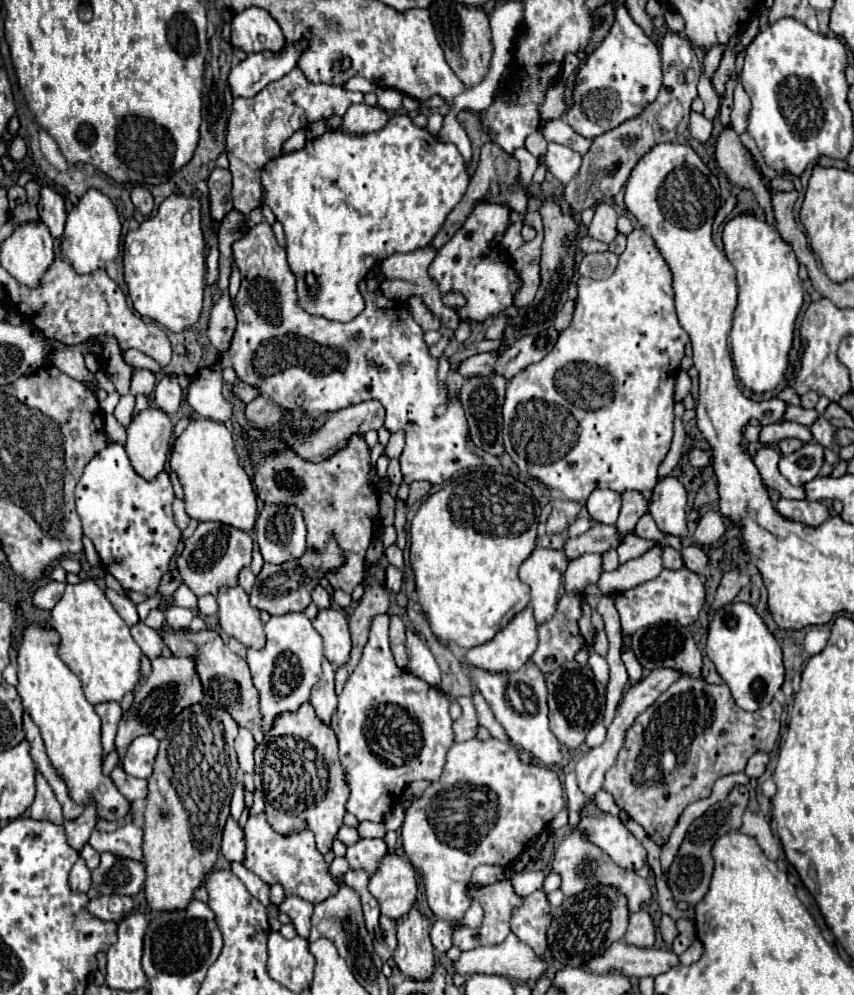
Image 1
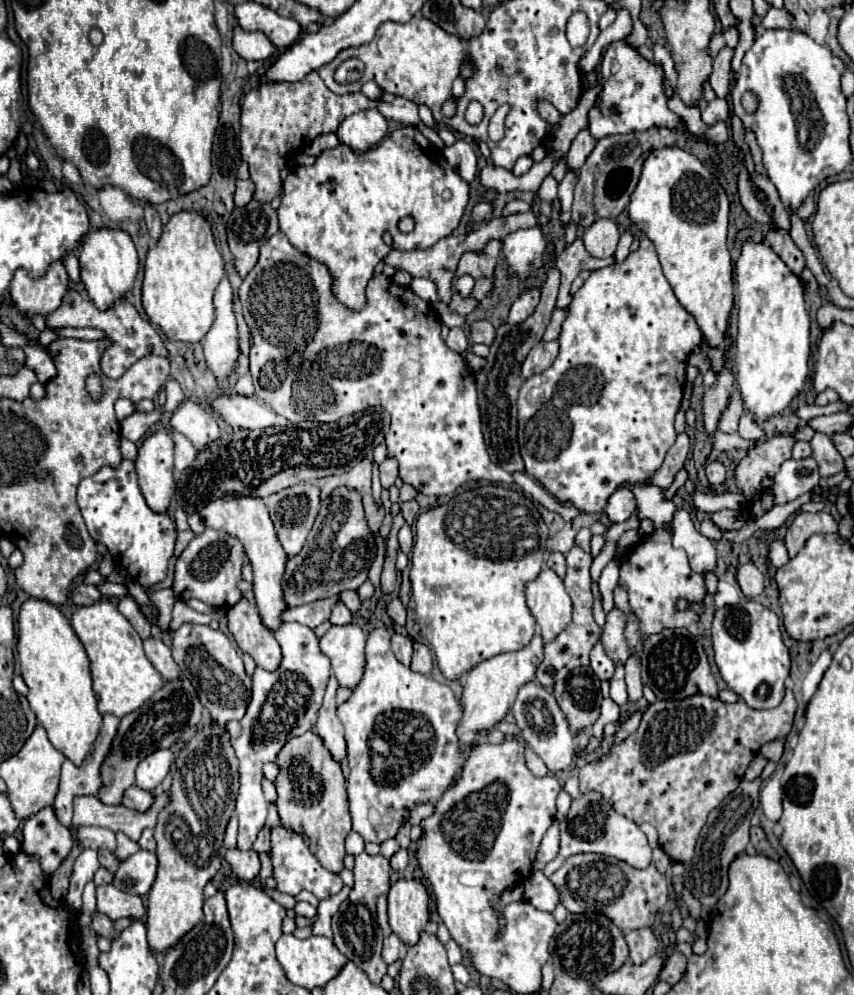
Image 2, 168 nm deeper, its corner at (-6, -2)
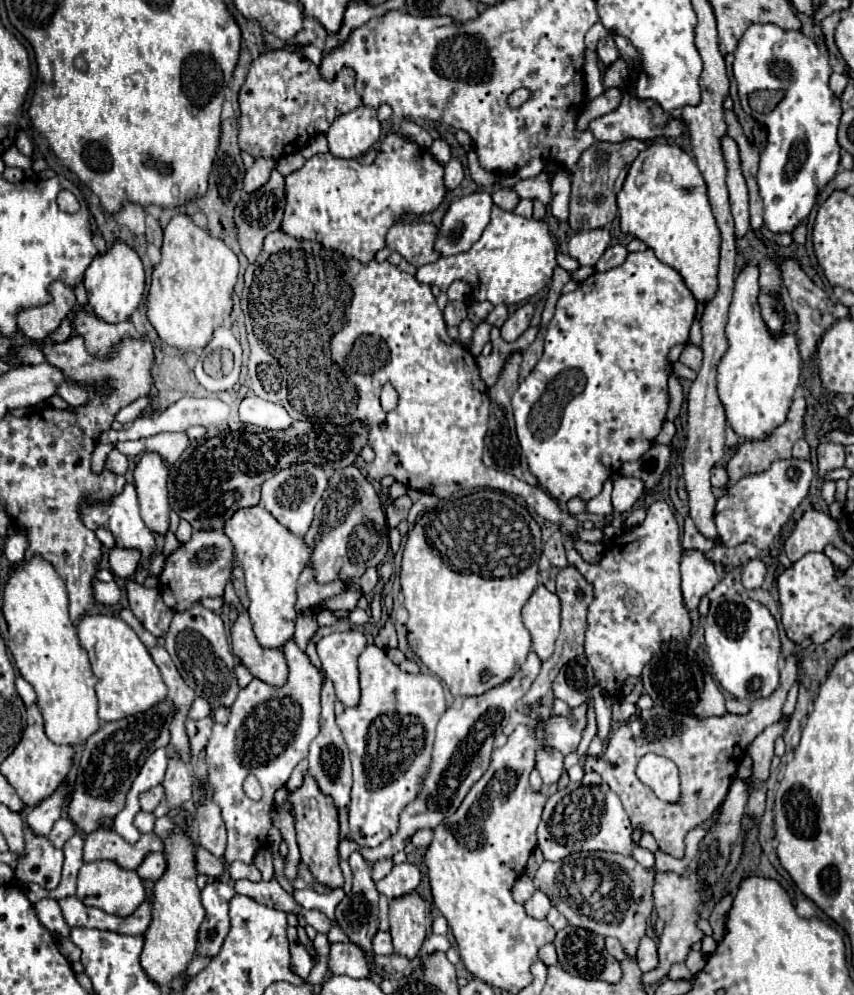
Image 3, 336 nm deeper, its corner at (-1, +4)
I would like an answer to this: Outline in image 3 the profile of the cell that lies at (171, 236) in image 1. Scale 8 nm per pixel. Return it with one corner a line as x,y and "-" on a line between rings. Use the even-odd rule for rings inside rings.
176,215
164,229
162,261
154,267
148,293
148,319
160,339
186,353
200,353
212,333
226,325
232,313
234,285
238,281
238,257
220,239
196,227
188,215

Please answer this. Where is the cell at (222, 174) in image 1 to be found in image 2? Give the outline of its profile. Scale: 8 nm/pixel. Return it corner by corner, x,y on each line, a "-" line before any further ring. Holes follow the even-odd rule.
237,179
235,181
235,207
245,207
253,197
253,183
247,179
247,181
241,181

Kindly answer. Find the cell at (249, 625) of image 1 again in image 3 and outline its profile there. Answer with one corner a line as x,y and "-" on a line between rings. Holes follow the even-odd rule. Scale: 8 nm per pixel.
240,613
232,627
232,651
252,677
274,687
282,687
286,683
288,665
284,653
278,649
260,649
260,643
252,633
248,613

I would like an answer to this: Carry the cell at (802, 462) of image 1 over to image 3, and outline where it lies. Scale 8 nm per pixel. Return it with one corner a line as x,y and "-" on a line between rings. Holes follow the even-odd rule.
788,459
774,461
768,471
746,475
728,487
716,505
716,525
722,545
736,547
740,543
752,543
758,549
770,549
782,527
790,521
792,513
806,499
812,477
814,469
810,461

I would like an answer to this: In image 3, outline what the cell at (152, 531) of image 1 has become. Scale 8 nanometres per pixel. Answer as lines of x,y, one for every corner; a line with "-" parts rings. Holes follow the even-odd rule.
126,485
122,495
114,497
108,505
86,505
82,509
82,521
88,529
96,531
98,527
108,527
116,539
116,547
126,547
126,549
138,549
142,553
142,561
148,561
148,557
152,555
154,551
154,533
144,525
142,517
140,517
140,511
138,511
138,499
136,499
136,491
134,491
134,485

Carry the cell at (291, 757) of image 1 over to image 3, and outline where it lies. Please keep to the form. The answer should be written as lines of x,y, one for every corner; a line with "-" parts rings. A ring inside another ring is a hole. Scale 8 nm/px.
306,775
304,785
290,793
290,803
292,803
292,813
294,813
294,821
296,821
296,835
298,835
298,847
300,847
300,857
302,863
310,869
312,877
316,883
328,887
328,889
338,889
344,885
344,877
338,865
338,841
340,841
340,829
338,829
338,811
332,805
332,801
328,801
328,797
324,797
324,793
320,793
316,781

